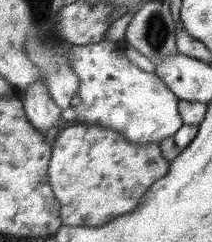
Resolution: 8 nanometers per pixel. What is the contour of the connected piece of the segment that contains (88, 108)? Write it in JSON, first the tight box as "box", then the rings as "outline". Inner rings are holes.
{"box":[72,39,183,144],"outline":[[[104,39],[100,43],[72,46],[72,68],[78,75],[80,87],[78,97],[81,103],[73,107],[76,111],[74,123],[92,122],[102,124],[107,129],[122,133],[134,144],[160,143],[174,136],[182,127],[183,121],[178,109],[178,97],[168,89],[168,85],[155,72],[146,72],[128,60],[125,54],[125,43]]]}

